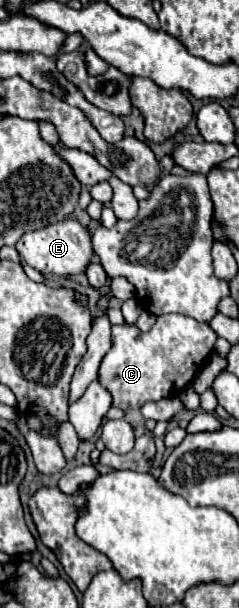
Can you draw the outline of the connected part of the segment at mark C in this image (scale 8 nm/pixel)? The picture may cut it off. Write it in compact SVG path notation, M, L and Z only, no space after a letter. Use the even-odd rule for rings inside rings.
M159 315L151 331L143 333L135 325L113 325L111 349L103 357L99 379L113 395L113 405L129 411L147 401L159 401L181 393L197 375L213 351L217 333L209 323L197 323L187 315Z

